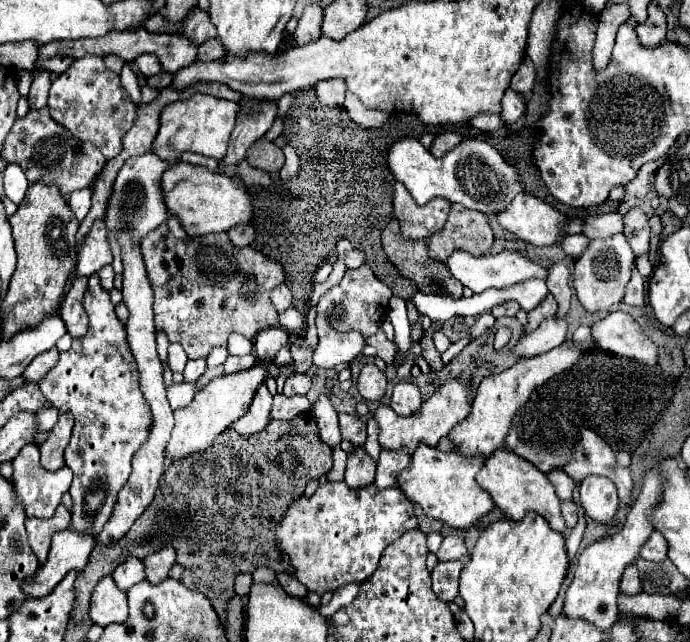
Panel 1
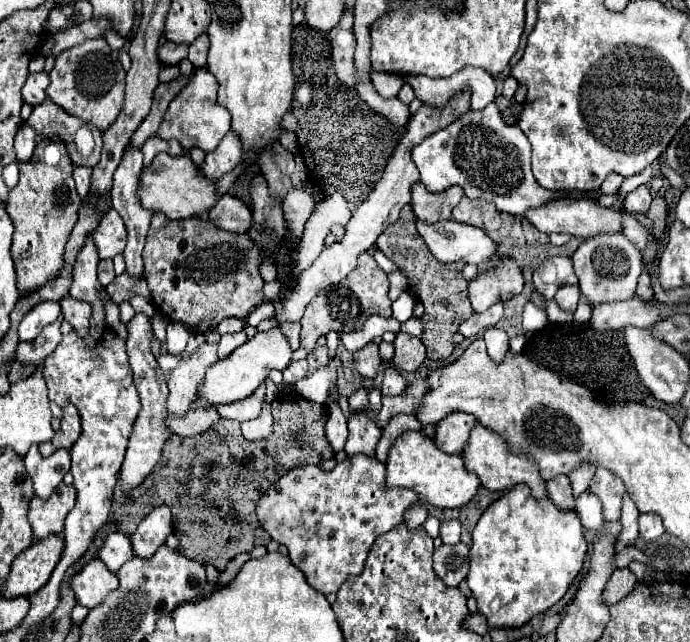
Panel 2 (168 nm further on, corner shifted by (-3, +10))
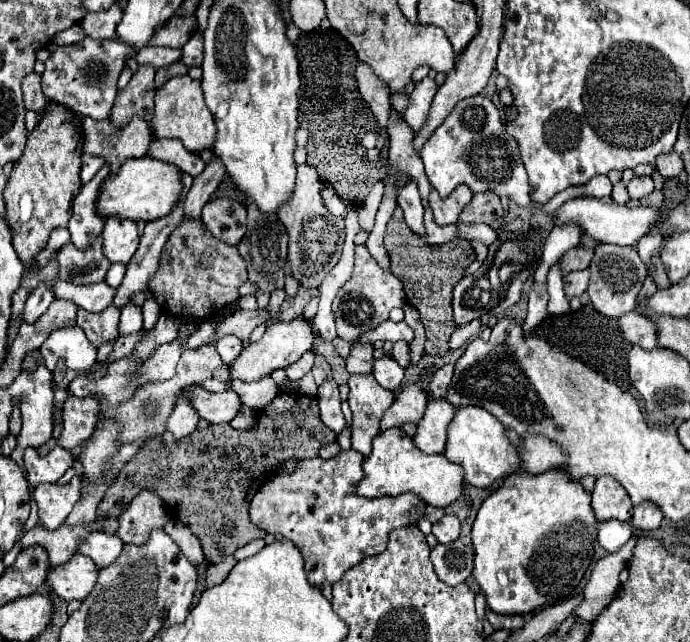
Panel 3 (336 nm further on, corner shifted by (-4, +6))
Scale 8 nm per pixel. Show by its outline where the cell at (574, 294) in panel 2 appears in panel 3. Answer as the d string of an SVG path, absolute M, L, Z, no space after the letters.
M578 270L578 272L570 272L564 276L564 292L568 298L578 298L582 296L582 292L588 286L588 278L590 272L588 270Z

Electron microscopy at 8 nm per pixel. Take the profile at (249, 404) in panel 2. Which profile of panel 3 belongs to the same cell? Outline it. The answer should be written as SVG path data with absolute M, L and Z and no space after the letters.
M190 386L184 392L192 394L194 408L210 424L232 422L232 418L242 410L242 400L234 390L224 390L224 392L218 392L218 394L210 394L206 390Z

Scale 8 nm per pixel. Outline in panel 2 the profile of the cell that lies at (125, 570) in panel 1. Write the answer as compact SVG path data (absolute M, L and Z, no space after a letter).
M111 532L105 538L103 546L99 548L97 556L101 562L107 564L107 568L111 572L117 572L119 566L123 566L127 560L131 560L135 556L135 552L131 550L131 542L127 536L123 536L121 532Z

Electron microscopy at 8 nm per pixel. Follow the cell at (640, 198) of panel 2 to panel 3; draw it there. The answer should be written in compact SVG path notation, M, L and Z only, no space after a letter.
M642 176L642 178L632 178L632 182L628 184L628 194L632 200L640 200L648 194L652 194L654 190L654 182L650 176Z

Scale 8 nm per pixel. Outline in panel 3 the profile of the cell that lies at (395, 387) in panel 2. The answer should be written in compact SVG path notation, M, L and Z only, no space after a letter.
M384 356L382 360L374 362L374 378L380 382L380 386L394 392L402 384L404 368L398 366L398 362L392 356Z

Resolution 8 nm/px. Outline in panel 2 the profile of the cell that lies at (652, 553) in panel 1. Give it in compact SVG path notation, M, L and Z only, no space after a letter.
M639 514L639 536L643 540L655 540L663 532L663 522L659 522L655 514Z

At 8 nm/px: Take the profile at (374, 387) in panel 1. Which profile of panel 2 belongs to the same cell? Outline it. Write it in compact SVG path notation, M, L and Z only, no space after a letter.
M369 342L365 348L355 352L353 360L355 360L355 368L361 376L365 376L365 378L377 376L377 370L381 366L381 358L379 358L379 350L377 350L375 342Z

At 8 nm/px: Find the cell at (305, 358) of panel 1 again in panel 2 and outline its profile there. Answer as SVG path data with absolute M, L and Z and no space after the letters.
M363 252L359 256L357 268L347 278L343 278L343 282L323 290L323 294L319 294L319 298L315 298L311 302L311 306L307 306L301 319L300 347L313 350L315 340L321 334L327 334L329 330L355 332L365 324L365 320L371 314L389 318L391 316L391 300L389 300L387 292L389 292L387 274L377 266L377 262L373 260L373 256L369 252Z

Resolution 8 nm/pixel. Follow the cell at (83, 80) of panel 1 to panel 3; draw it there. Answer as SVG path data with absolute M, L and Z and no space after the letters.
M86 36L76 44L58 46L46 60L46 70L42 74L42 90L46 98L70 108L80 116L106 120L110 118L114 98L118 94L118 76L124 68L126 56L128 46L116 40L94 40Z

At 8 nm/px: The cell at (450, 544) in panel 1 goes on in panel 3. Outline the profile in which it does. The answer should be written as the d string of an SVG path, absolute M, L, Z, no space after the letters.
M444 516L440 522L436 522L432 526L432 534L438 538L438 542L442 544L448 544L448 542L454 542L458 538L458 532L460 532L460 522L456 516Z

